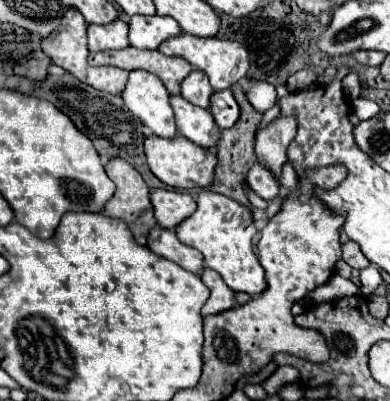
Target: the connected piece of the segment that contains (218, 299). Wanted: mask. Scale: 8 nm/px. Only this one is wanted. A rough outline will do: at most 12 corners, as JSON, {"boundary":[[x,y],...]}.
{"boundary":[[204,268],[200,278],[210,290],[202,306],[204,316],[234,306],[234,292]]}

